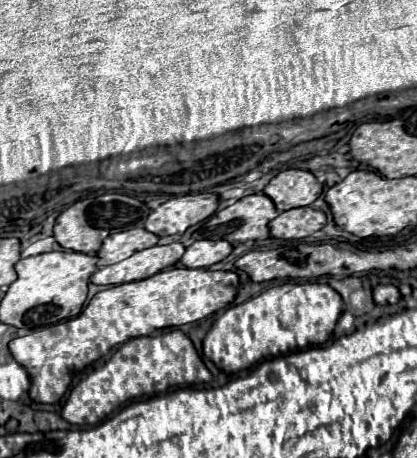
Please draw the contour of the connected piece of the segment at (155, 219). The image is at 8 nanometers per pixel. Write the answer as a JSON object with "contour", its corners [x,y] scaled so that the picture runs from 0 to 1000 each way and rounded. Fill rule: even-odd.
{"contour":[[[453,421],[424,426],[357,465],[348,500],[391,513],[439,513],[458,491],[492,483],[520,461],[525,430],[516,421]]]}

